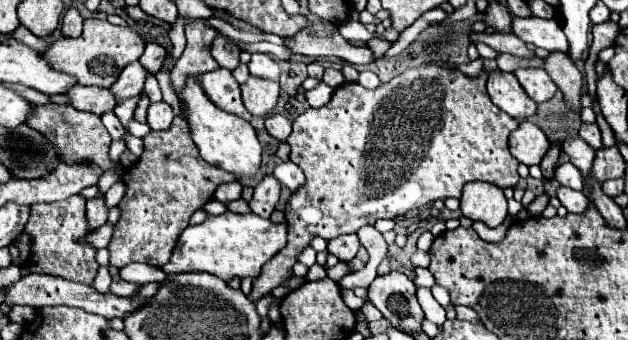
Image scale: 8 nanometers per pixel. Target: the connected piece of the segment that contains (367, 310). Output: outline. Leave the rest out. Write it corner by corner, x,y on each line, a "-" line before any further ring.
367,297
365,298
365,304
358,311
361,311
360,313
363,314
367,322
377,321
383,317
382,313
374,307

